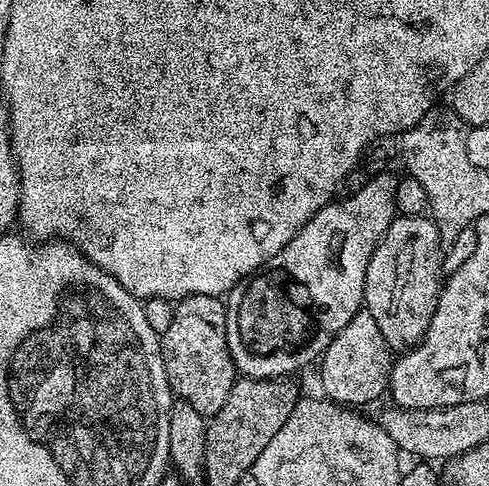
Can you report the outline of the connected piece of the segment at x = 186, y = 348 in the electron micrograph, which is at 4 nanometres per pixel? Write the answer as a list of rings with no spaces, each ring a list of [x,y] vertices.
[[[212,295],[181,298],[174,306],[172,324],[160,340],[171,393],[177,400],[192,403],[202,417],[214,417],[224,407],[224,399],[228,399],[236,380],[234,360],[226,342],[225,300]]]

